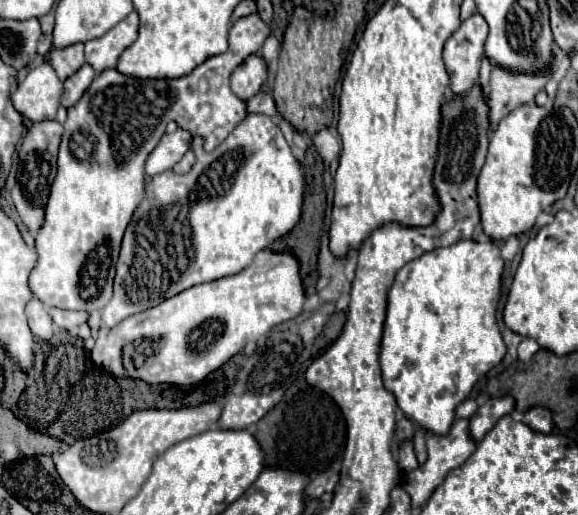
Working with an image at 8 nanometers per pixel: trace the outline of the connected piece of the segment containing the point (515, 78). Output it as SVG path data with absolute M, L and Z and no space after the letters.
M494 67L488 91L488 131L494 131L510 111L532 103L536 93L544 89L548 73L550 69L542 75L510 75L502 67Z

